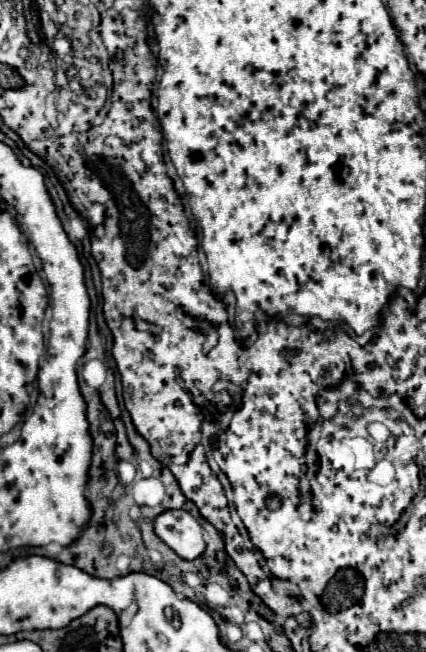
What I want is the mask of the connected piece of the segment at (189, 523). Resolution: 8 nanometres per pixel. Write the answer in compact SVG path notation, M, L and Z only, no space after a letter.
M186 510L162 512L154 520L154 530L184 560L196 560L206 550L202 526Z

